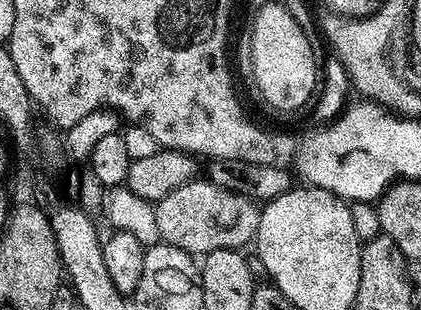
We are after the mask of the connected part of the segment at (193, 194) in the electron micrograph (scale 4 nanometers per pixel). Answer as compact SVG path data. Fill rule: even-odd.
M196 178L185 186L177 186L173 194L165 194L155 207L159 236L180 253L209 254L213 250L243 250L254 241L261 208L252 197L217 186L209 178Z

